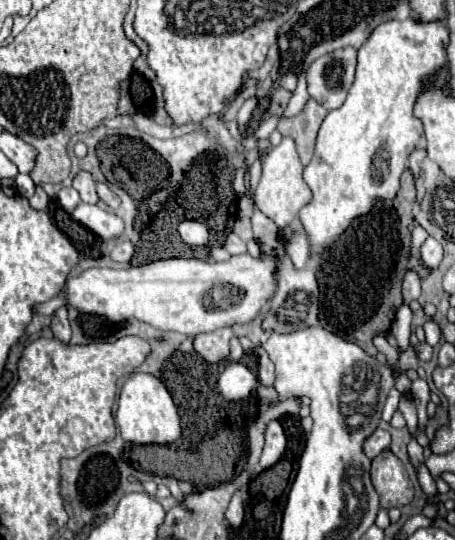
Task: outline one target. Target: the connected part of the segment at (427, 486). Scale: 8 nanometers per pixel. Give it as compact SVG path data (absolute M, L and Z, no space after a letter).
M425 464L419 466L417 477L423 492L428 496L438 495L435 480L432 478Z

